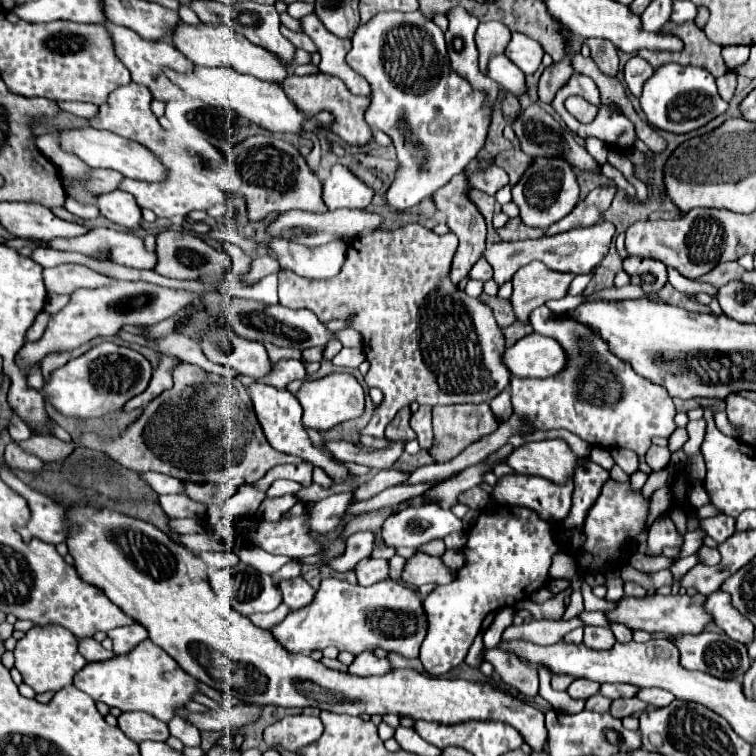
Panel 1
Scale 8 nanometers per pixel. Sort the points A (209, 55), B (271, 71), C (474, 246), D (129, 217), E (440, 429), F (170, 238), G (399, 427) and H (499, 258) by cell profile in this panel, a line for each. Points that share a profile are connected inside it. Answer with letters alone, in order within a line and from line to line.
A B
C
D
E
F
G
H

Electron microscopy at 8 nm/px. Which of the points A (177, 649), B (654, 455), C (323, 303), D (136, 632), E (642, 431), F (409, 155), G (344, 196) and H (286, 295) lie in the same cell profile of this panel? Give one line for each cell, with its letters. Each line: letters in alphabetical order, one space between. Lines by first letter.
A
B
C H
D
E
F
G

